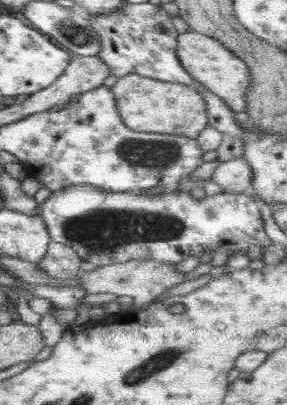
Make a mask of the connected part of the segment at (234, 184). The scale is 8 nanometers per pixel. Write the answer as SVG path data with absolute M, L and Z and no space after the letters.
M232 159L220 163L211 181L228 193L246 193L253 181L250 165L243 159Z

